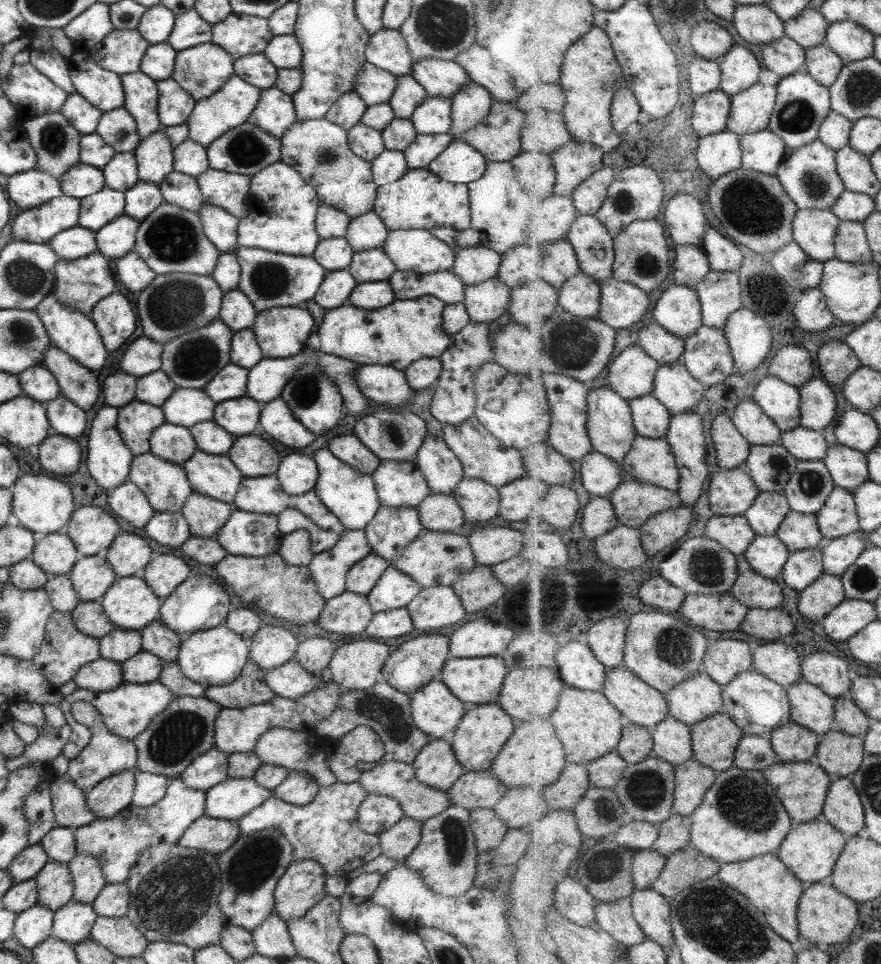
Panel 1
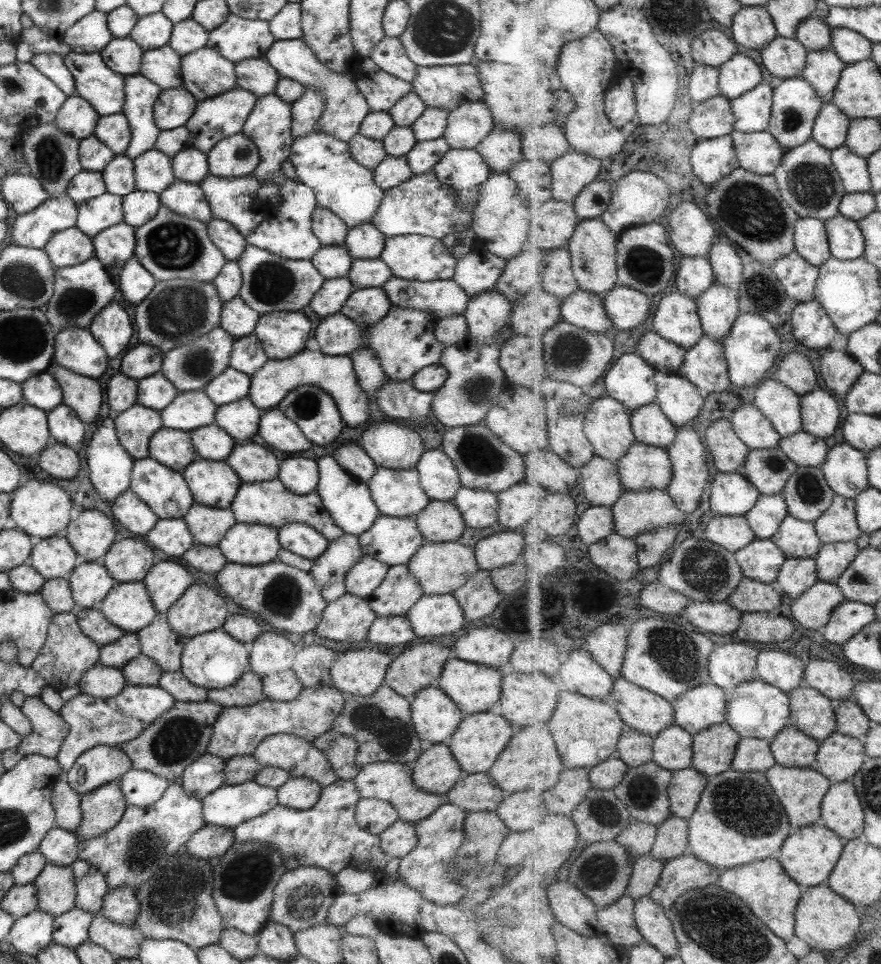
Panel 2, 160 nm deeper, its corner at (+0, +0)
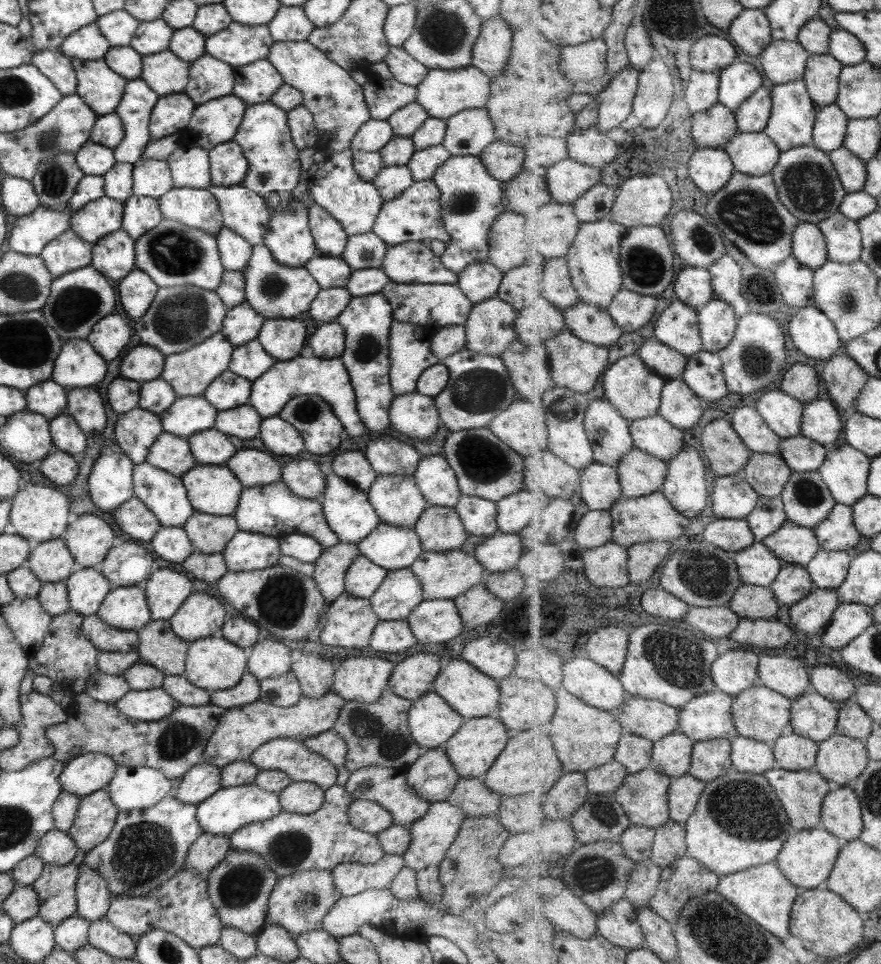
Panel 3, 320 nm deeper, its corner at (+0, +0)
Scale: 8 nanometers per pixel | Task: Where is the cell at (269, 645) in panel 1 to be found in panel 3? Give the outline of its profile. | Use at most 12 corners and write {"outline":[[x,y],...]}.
{"outline":[[274,638],[248,651],[258,681],[290,672],[291,650]]}

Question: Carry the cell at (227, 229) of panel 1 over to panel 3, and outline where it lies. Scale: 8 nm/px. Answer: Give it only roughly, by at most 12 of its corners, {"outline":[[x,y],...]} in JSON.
{"outline":[[222,227],[214,236],[224,270],[247,264],[252,246]]}

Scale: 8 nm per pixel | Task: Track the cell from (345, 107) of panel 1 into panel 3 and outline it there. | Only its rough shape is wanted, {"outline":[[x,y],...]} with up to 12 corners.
{"outline":[[306,41],[266,60],[302,94],[325,150],[347,149],[370,118],[348,71]]}

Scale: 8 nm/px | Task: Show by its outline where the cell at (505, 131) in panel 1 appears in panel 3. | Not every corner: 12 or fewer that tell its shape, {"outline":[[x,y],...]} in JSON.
{"outline":[[496,139],[478,157],[505,184],[521,172],[522,147]]}

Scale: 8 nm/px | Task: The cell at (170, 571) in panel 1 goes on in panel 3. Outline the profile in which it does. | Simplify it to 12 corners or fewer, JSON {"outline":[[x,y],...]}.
{"outline":[[154,568],[141,585],[150,620],[169,620],[191,595],[185,574]]}

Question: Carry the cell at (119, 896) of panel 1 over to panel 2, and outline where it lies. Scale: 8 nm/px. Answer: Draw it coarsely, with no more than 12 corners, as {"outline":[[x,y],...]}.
{"outline":[[108,889],[97,914],[134,926],[135,889]]}

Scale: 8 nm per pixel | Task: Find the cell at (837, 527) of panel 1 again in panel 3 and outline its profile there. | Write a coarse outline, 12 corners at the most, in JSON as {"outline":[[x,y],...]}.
{"outline":[[836,503],[815,529],[821,549],[853,551],[861,540],[852,506]]}

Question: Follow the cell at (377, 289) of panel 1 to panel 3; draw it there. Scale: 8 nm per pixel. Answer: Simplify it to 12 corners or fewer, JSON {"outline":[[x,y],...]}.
{"outline":[[351,297],[334,320],[365,430],[389,428],[391,305]]}

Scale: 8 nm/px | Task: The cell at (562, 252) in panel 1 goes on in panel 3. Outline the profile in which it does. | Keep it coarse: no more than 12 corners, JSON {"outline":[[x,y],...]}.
{"outline":[[568,258],[544,260],[542,295],[567,310],[580,301]]}

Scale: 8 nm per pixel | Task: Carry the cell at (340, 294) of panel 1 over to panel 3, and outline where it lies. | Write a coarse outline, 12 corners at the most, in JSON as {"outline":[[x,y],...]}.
{"outline":[[345,288],[319,289],[308,312],[333,322],[351,297]]}

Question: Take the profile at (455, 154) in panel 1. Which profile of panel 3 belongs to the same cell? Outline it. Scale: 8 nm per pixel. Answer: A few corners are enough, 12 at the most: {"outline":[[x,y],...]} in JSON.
{"outline":[[476,156],[433,173],[439,256],[456,275],[488,260],[488,232],[506,210],[500,183]]}

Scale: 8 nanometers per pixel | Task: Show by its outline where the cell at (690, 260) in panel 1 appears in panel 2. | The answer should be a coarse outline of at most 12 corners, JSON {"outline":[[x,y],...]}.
{"outline":[[682,256],[678,290],[700,298],[716,281],[712,262]]}

